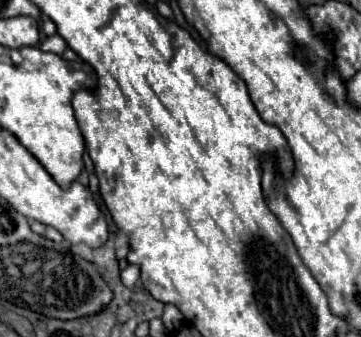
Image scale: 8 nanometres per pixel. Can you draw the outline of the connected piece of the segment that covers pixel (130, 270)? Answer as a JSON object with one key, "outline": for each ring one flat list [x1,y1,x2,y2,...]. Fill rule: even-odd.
{"outline":[[129,264,129,266,121,272,121,280,123,280,123,284,125,284,127,288,133,288,133,286,137,284,137,280,139,280,139,266]]}

